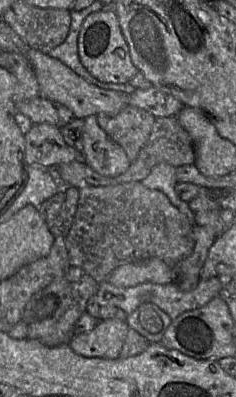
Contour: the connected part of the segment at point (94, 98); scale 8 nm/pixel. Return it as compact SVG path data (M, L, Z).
M30 48L26 54L36 80L39 85L40 95L52 101L57 106L63 105L69 108L78 119L85 119L91 115L104 113L108 116L118 114L124 107L129 105L129 94L103 89L93 83L89 83L76 74L60 60Z

